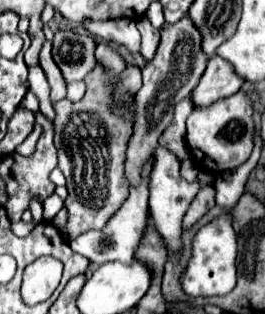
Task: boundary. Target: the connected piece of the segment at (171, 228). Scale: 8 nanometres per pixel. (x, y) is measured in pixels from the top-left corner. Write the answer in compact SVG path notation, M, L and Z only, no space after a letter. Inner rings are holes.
M159 145L155 149L153 155L153 169L149 173L149 211L151 211L151 219L157 227L157 231L161 233L161 237L165 239L165 245L169 249L181 249L181 221L185 215L185 209L189 207L189 203L193 201L193 197L197 195L199 183L187 183L181 175L179 175L179 157Z

